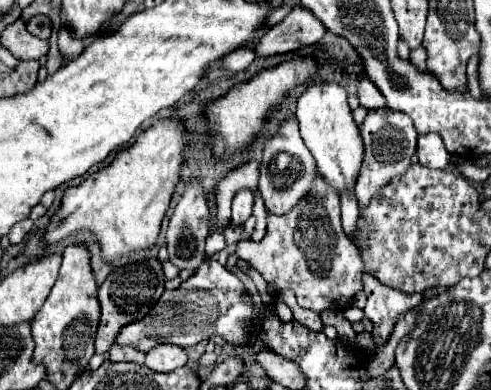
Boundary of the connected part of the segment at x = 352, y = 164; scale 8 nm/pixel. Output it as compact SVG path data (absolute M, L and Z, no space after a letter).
M314 84L298 98L298 112L296 112L300 134L308 150L312 152L318 172L322 178L334 186L338 194L344 190L354 190L356 178L362 168L364 158L364 142L360 136L360 128L352 120L350 106L346 102L346 92L338 84Z

